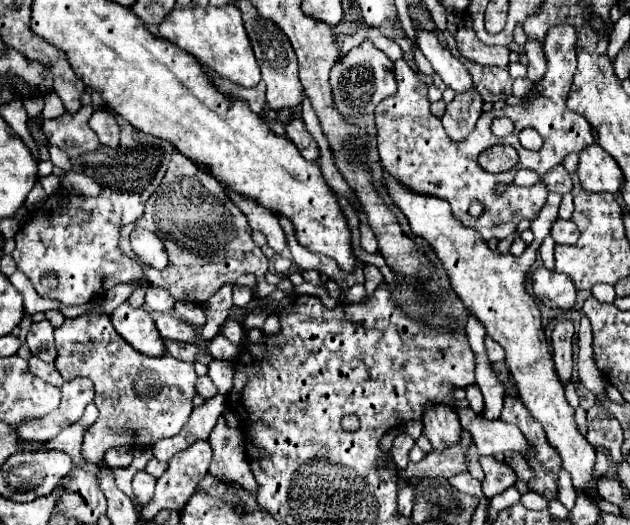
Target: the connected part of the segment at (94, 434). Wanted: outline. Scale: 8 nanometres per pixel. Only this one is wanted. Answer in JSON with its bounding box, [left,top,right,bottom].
[54,296,196,462]

